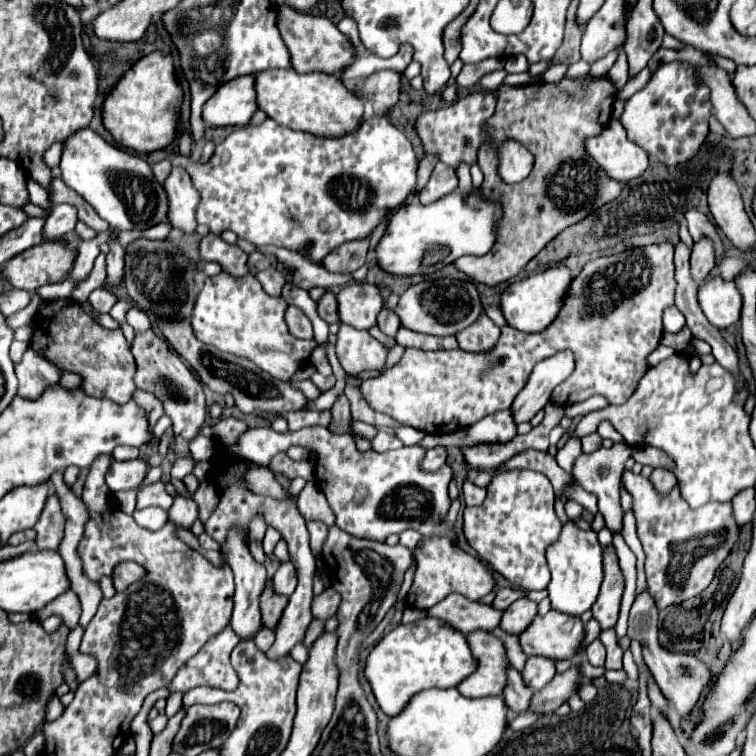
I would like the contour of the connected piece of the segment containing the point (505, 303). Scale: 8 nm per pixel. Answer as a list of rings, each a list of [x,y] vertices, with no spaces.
[[[554,266],[546,272],[528,276],[520,282],[512,282],[504,292],[500,300],[500,310],[506,318],[506,324],[522,330],[522,332],[540,332],[546,330],[546,326],[552,324],[552,320],[558,316],[558,310],[562,306],[562,300],[566,296],[566,290],[572,282],[572,272],[566,266]]]

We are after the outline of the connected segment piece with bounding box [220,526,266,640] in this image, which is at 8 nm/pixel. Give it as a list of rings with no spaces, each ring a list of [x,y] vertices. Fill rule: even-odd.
[[[234,526],[234,530],[230,530],[230,536],[226,538],[226,542],[220,546],[220,552],[226,556],[228,566],[234,572],[234,580],[236,580],[236,594],[234,594],[234,612],[232,612],[232,620],[230,626],[234,628],[234,632],[246,640],[252,638],[260,628],[262,628],[262,616],[260,616],[260,606],[258,606],[258,598],[264,590],[266,584],[266,568],[260,562],[254,562],[248,544],[246,544],[246,534],[242,532],[240,526]]]

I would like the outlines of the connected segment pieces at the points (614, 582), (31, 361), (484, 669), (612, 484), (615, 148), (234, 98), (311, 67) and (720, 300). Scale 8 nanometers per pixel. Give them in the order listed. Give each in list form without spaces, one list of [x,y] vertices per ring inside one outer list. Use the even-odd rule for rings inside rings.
[[[614,546],[604,548],[604,580],[602,590],[592,606],[592,614],[600,624],[600,630],[608,630],[616,626],[620,602],[624,592],[624,574],[618,564],[618,554]]]
[[[32,348],[26,350],[22,362],[16,366],[18,376],[18,396],[34,400],[40,398],[48,386],[60,382],[60,370],[46,362],[42,356],[34,354]]]
[[[474,630],[466,636],[466,640],[474,654],[474,660],[478,662],[478,670],[474,670],[470,678],[462,680],[456,690],[466,698],[500,696],[506,684],[508,668],[508,658],[502,640],[486,630]]]
[[[614,444],[612,448],[598,448],[590,454],[580,454],[576,460],[574,460],[574,468],[572,468],[572,474],[576,478],[576,482],[598,496],[598,508],[600,508],[600,514],[604,516],[606,520],[606,526],[612,530],[612,532],[618,532],[622,530],[622,510],[620,510],[620,474],[624,470],[624,464],[626,460],[630,458],[630,448],[624,446],[624,444]]]
[[[612,118],[606,130],[586,140],[588,154],[618,182],[628,182],[644,174],[648,168],[648,154],[628,140],[620,120]]]
[[[242,76],[220,86],[202,108],[202,120],[210,128],[246,126],[258,110],[254,76]]]
[[[282,4],[278,6],[278,30],[282,34],[282,40],[286,42],[286,48],[290,50],[290,64],[296,72],[338,74],[352,62],[354,48],[350,40],[326,16],[300,14],[290,6]]]
[[[712,278],[700,286],[698,300],[704,316],[720,330],[730,328],[740,318],[742,296],[738,294],[734,282]]]

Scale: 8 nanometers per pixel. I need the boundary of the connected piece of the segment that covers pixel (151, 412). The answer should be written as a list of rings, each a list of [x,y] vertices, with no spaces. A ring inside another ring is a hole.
[[[136,390],[134,392],[134,400],[148,412],[148,420],[150,420],[150,426],[154,426],[154,422],[164,414],[164,408],[162,408],[162,402],[158,402],[158,398],[154,398],[154,394],[150,392],[144,392],[144,390]]]

